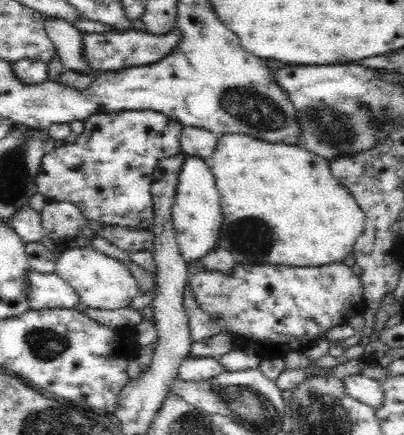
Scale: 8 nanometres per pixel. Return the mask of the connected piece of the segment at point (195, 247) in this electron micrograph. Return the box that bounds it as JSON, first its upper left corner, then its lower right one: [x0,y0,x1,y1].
[171,156,223,263]

